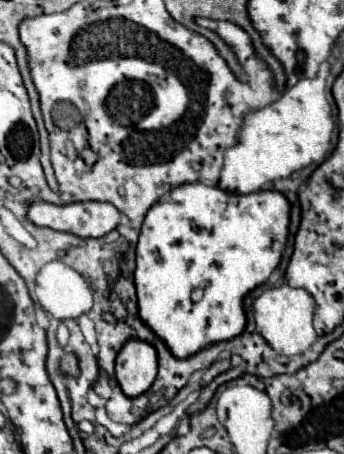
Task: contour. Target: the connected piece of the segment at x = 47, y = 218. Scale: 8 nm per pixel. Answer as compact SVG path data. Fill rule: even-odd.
M31 202L27 208L27 220L35 226L53 228L59 232L75 232L83 238L101 238L107 232L119 226L119 210L107 202L73 202L73 204L49 204L49 202Z

